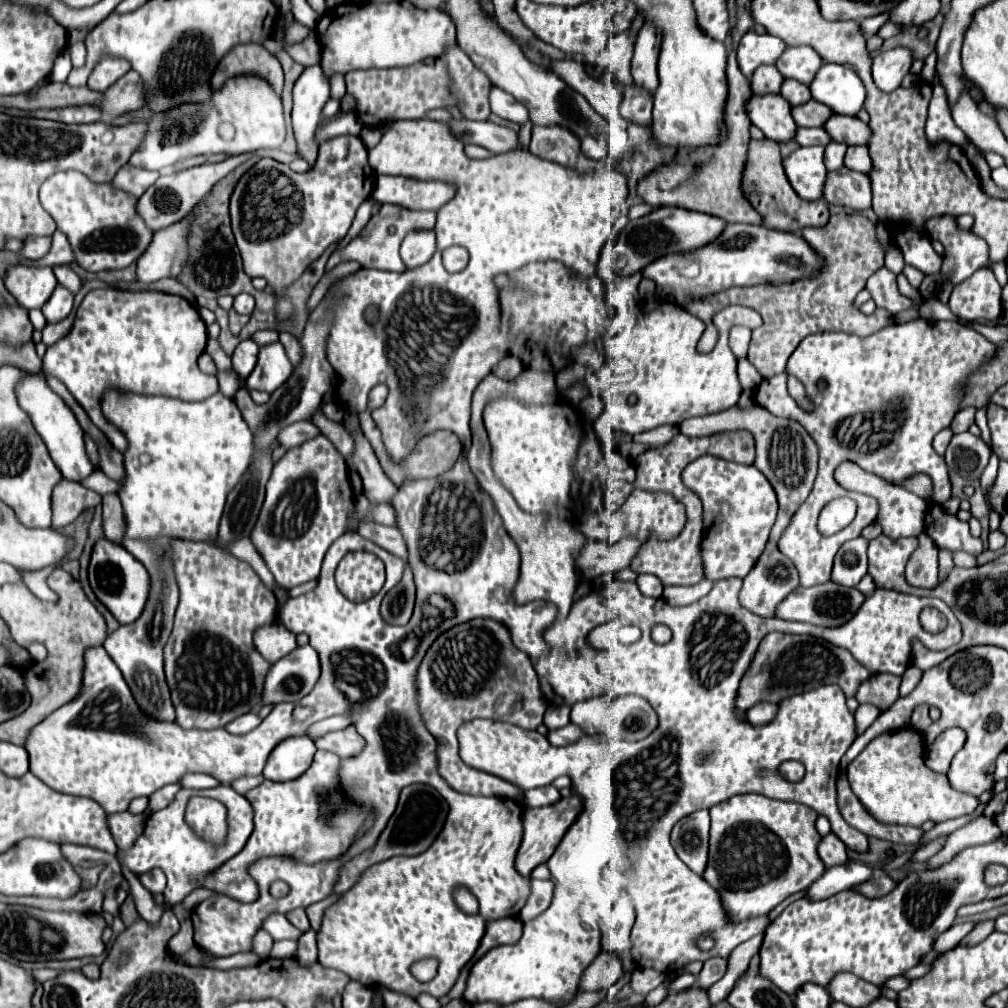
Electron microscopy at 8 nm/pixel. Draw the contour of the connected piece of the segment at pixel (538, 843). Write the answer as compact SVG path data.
M572 794L570 798L562 798L560 802L552 804L552 806L544 806L544 808L526 808L524 814L522 814L522 824L524 824L524 836L522 836L522 844L520 844L520 850L516 854L516 870L522 874L522 876L530 876L532 870L546 862L556 846L560 844L562 836L566 834L566 830L570 828L570 824L576 820L576 816L580 814L580 808L582 808L582 802L580 802L580 796Z

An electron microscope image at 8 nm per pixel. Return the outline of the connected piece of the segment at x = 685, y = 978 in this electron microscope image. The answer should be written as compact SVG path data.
M684 972L684 974L680 974L680 976L672 982L670 992L680 992L680 990L684 990L684 988L690 988L690 986L694 984L694 980L696 980L696 974Z

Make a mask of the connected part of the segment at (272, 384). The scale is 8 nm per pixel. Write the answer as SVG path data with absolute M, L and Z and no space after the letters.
M280 342L260 348L258 364L250 374L250 390L260 390L272 394L280 388L290 376L294 366L290 364L286 350Z

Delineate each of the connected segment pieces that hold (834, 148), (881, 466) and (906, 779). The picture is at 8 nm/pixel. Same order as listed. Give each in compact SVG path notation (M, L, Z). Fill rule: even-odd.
M832 142L826 146L826 154L824 154L824 164L826 170L840 170L844 166L844 154L846 154L846 144L840 142Z
M918 316L906 324L890 324L866 338L844 332L806 336L790 356L786 372L804 384L806 396L814 406L810 412L802 410L788 394L786 374L768 378L756 388L758 406L768 408L774 416L800 422L818 446L820 460L814 488L792 516L790 526L778 542L780 552L796 564L802 586L830 582L832 562L838 548L856 538L864 526L876 520L878 514L874 498L848 492L836 482L834 470L842 462L852 460L860 468L894 484L916 472L926 472L934 482L932 502L944 504L952 496L948 466L932 448L932 438L952 424L960 402L966 396L966 380L994 356L996 346L970 326ZM820 378L828 382L824 392L816 390ZM840 496L852 498L858 504L858 514L850 526L834 536L820 536L816 530L818 514L830 500Z
M914 728L886 730L876 736L848 766L848 782L866 812L880 824L922 826L926 820L942 822L974 810L974 798L950 790L944 774L934 774L924 764L924 738ZM884 778L886 782L880 782Z

